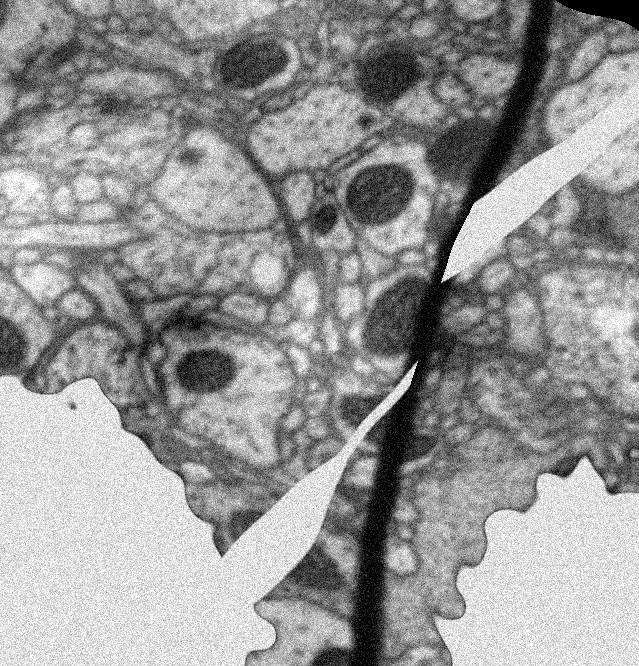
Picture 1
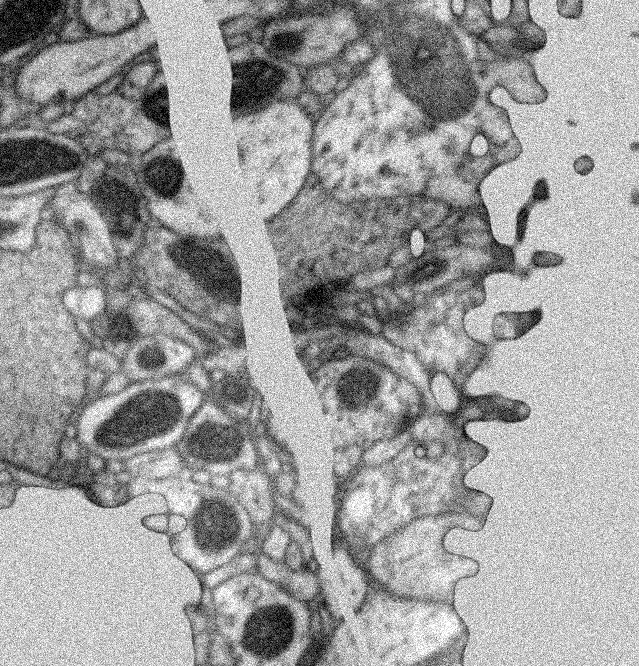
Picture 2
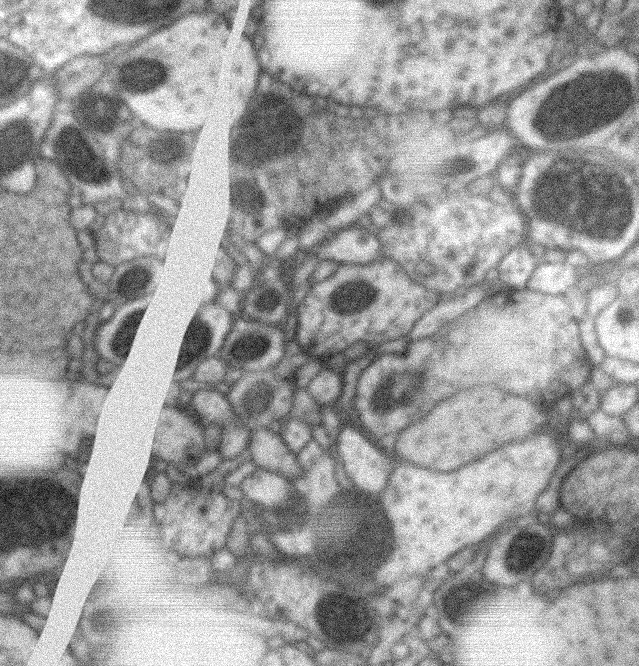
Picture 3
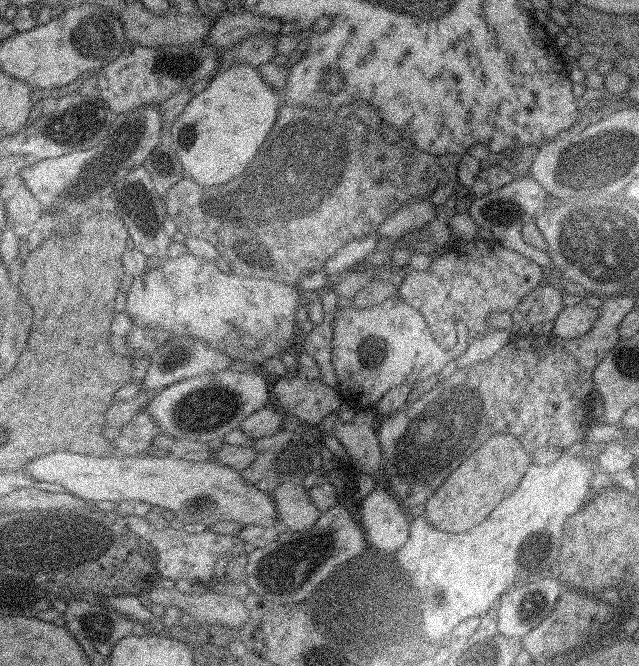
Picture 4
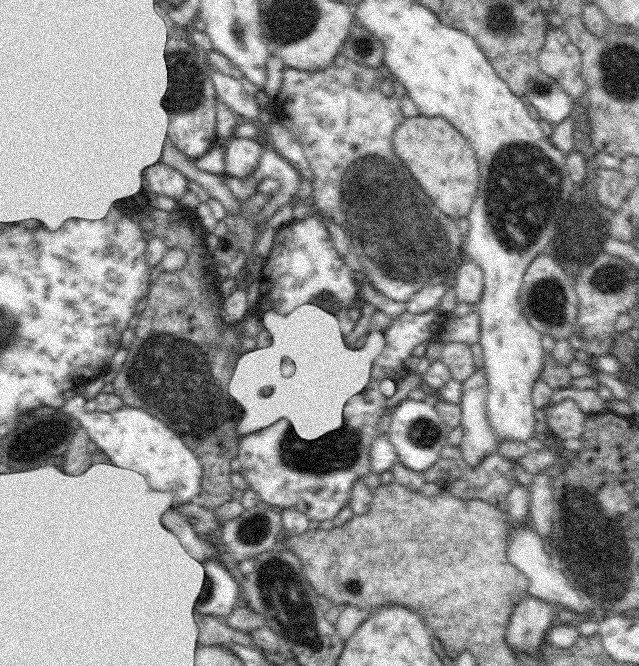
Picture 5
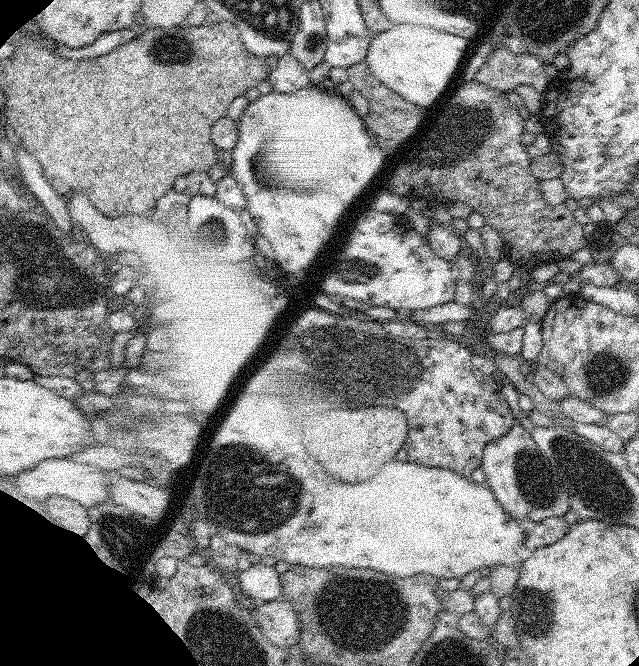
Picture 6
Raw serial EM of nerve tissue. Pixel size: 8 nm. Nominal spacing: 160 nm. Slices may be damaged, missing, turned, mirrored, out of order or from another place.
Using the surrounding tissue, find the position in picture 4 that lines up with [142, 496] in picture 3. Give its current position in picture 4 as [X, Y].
[141, 526]

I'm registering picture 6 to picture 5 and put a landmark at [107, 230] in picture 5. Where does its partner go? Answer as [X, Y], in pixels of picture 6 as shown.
[621, 206]

